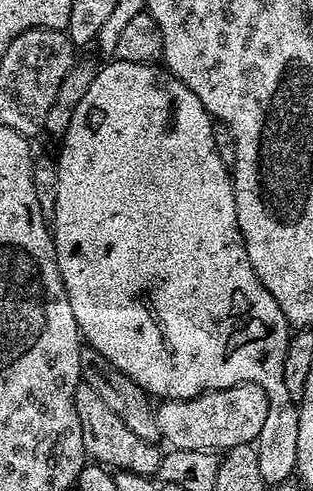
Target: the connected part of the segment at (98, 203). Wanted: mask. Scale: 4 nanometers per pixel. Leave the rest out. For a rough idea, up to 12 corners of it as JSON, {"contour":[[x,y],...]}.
{"contour":[[99,69],[50,225],[149,397],[286,391],[198,94]]}

